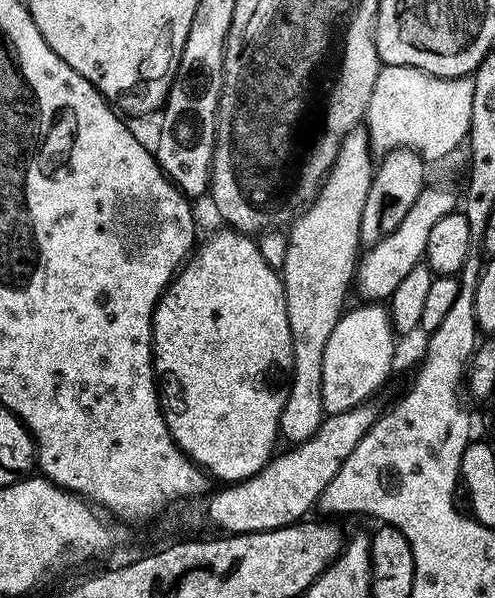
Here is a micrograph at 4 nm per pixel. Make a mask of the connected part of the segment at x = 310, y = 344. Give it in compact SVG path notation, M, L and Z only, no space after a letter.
M362 126L352 128L340 144L336 166L324 182L321 201L305 209L289 227L290 236L284 246L280 273L292 336L293 372L279 435L288 446L309 440L326 414L322 402L323 352L344 312L344 300L357 273L362 209L374 175L370 158L372 151L367 129Z

